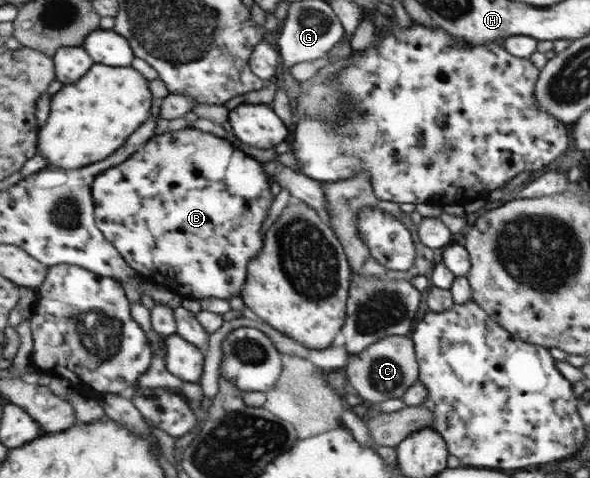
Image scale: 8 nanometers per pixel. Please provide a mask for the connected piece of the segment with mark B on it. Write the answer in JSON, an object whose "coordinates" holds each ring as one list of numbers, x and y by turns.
{"coordinates":[[188,126,179,131,153,136,146,143,146,146,133,153,124,163,116,167,110,167,96,177,92,184,92,191,95,198,97,226,115,244,116,249,140,273,143,279,150,280,173,292,182,293,184,297,196,300,204,299,204,297,217,297,229,301,235,295,242,296,243,287,248,280,249,263,259,256,264,247,265,232,262,231,262,225,268,219,268,215,272,211,272,205,274,205,274,195,270,191,269,175,262,162,257,161,241,148,236,147,228,139,222,139,222,137,216,137,214,133,206,133,206,131]]}

